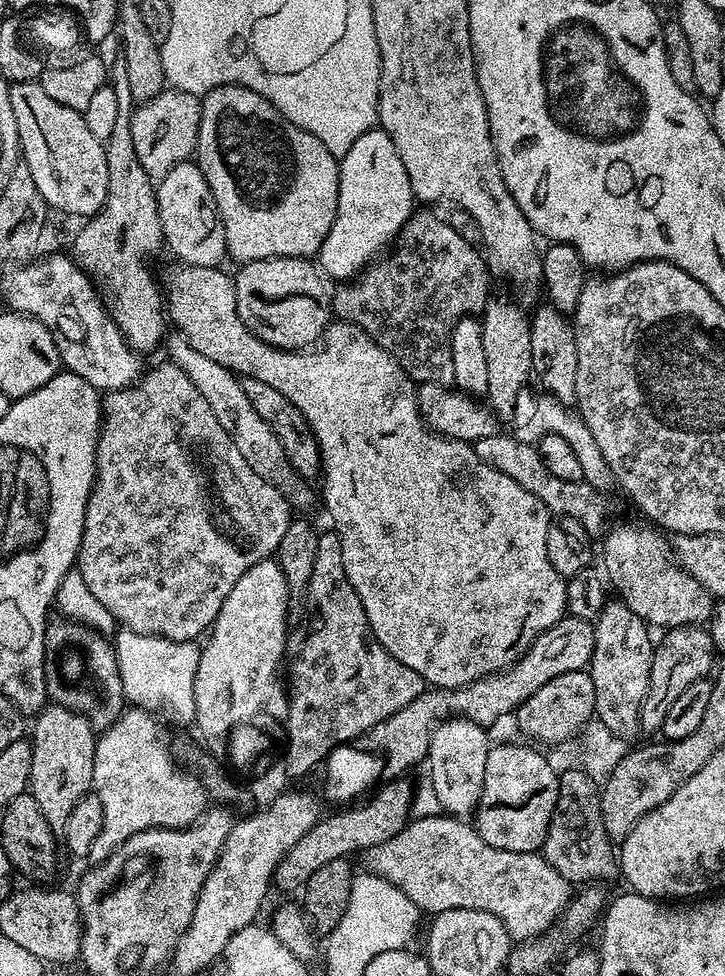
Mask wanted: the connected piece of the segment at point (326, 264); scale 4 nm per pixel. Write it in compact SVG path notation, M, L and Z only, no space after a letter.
M379 126L372 127L350 146L350 150L340 160L338 210L330 226L330 234L326 234L326 242L322 242L318 253L318 264L323 275L328 278L333 276L336 282L347 282L359 276L367 265L377 259L395 241L396 235L410 219L413 211L414 197L410 178L406 174L406 166L402 166L402 158L390 134L386 134Z

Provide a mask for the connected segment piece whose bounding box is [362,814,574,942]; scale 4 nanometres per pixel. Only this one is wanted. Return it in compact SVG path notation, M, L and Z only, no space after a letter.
M447 814L438 816L423 816L413 819L405 826L401 832L394 834L394 838L390 838L386 842L382 842L378 846L367 849L363 853L362 859L368 863L367 871L373 876L380 876L383 880L389 880L394 886L398 886L398 890L402 890L402 894L406 894L406 898L410 898L410 902L414 902L414 906L419 908L421 913L435 914L445 912L446 910L486 910L490 914L494 914L506 926L506 930L511 934L513 941L521 942L534 939L536 936L542 935L544 932L551 930L556 924L567 907L569 901L574 896L573 885L566 878L562 878L562 874L558 874L558 870L554 870L554 866L550 866L550 862L546 862L540 852L511 852L510 850L498 850L494 846L490 846L476 833L475 827L471 823L465 822L463 819Z

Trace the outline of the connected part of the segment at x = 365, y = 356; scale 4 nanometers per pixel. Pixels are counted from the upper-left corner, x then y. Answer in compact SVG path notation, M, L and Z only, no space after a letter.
M179 262L173 263L173 265L173 268L165 274L164 280L162 276L162 288L166 293L167 315L170 317L171 323L172 320L176 323L175 331L183 336L190 346L194 346L194 350L198 350L198 354L206 354L206 358L210 358L210 362L218 362L218 366L226 366L241 377L258 378L258 382L266 382L266 386L274 386L274 390L278 390L278 394L283 394L286 398L290 398L290 402L294 402L294 406L298 406L298 410L306 418L306 422L314 434L316 445L320 451L322 481L324 480L324 508L328 511L329 518L332 519L331 527L336 531L338 538L342 542L342 566L346 566L346 578L350 578L350 586L354 586L354 590L362 602L362 610L366 610L366 618L370 622L370 630L374 634L374 638L378 638L380 645L390 654L394 654L394 658L398 658L398 662L402 662L402 666L410 666L410 670L414 670L414 674L422 677L425 685L432 688L464 688L468 684L475 682L475 680L481 680L482 677L492 673L492 666L488 666L484 650L478 648L478 640L513 640L513 642L515 640L528 640L533 644L547 628L554 626L565 616L568 610L566 606L566 586L564 585L565 577L560 576L558 570L554 570L554 566L550 566L550 554L546 554L546 534L548 533L548 525L550 523L548 507L542 502L538 502L538 498L534 498L534 494L530 494L530 490L525 490L523 486L518 486L518 482L514 482L514 478L506 478L506 474L502 474L502 470L494 470L486 462L482 462L482 458L478 458L475 447L471 443L463 440L452 440L448 436L439 436L439 434L433 432L420 416L418 402L416 401L417 385L414 383L412 377L406 374L404 367L390 353L386 352L382 346L378 346L378 342L374 342L374 338L370 338L370 334L366 334L358 326L347 322L333 322L328 325L328 329L324 331L324 335L320 337L314 350L285 350L275 348L273 344L267 344L265 340L255 336L242 322L242 318L238 314L235 279L231 275L227 276L222 270L223 267L207 268L206 266L194 266L193 264L181 264Z

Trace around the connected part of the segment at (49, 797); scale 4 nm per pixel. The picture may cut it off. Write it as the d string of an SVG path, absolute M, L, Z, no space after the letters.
M53 702L41 708L35 720L36 729L30 732L30 795L38 802L38 810L42 810L49 826L60 830L79 800L92 792L98 732L82 713Z

